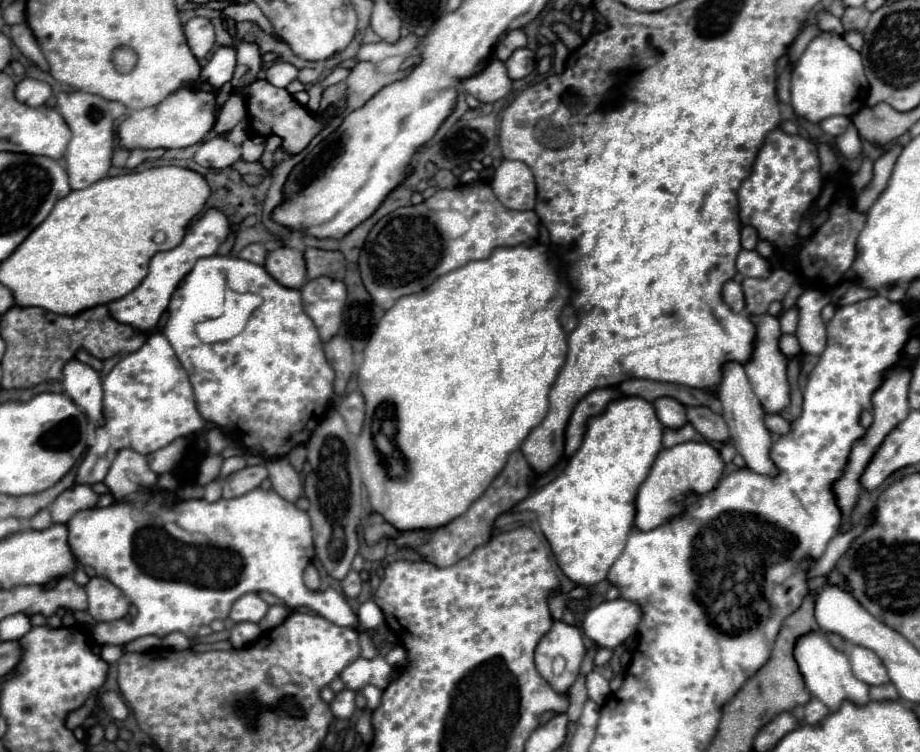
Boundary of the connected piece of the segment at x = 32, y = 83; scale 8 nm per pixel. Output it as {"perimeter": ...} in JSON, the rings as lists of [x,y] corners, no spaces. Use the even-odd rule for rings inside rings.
{"perimeter":[[[25,77],[23,81],[17,83],[15,95],[21,103],[31,105],[31,107],[39,107],[51,97],[51,85],[47,85],[43,81],[37,81],[37,79]]]}

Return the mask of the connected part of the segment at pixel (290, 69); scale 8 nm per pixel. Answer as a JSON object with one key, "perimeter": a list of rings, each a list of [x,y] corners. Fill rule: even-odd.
{"perimeter":[[[277,61],[273,63],[267,73],[265,73],[265,79],[275,85],[275,87],[287,87],[291,81],[295,81],[299,75],[299,69],[291,63],[283,63],[283,61]]]}

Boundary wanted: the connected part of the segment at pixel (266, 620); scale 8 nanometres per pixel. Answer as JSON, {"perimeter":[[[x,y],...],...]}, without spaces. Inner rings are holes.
{"perimeter":[[[273,605],[273,607],[269,607],[269,611],[267,611],[267,617],[263,617],[263,621],[259,623],[259,627],[263,629],[263,631],[267,631],[267,629],[273,629],[275,625],[281,625],[283,621],[285,621],[285,617],[289,615],[289,609],[287,607],[281,607],[281,605]]]}

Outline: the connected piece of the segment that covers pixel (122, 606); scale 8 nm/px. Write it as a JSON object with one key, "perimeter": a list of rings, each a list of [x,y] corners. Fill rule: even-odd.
{"perimeter":[[[93,577],[85,587],[89,595],[89,615],[95,621],[113,621],[127,615],[129,601],[127,595],[111,585],[105,577]]]}

